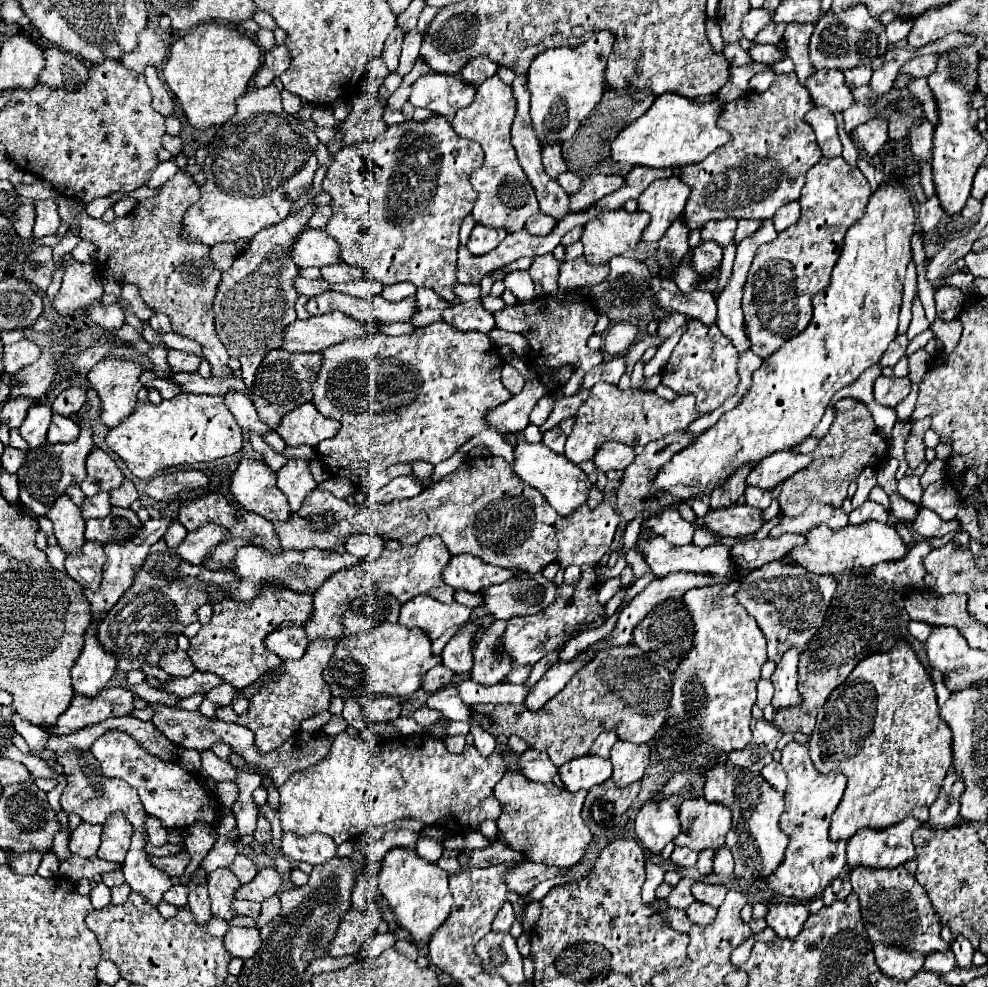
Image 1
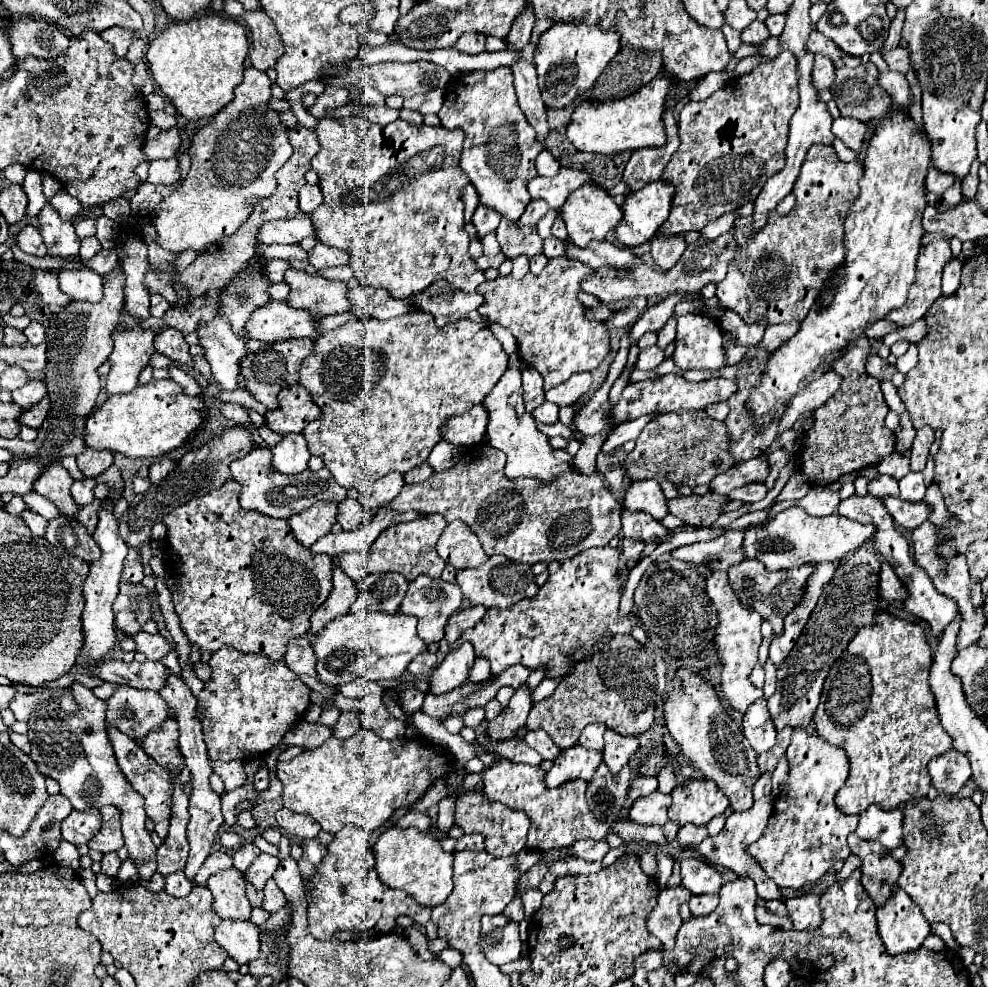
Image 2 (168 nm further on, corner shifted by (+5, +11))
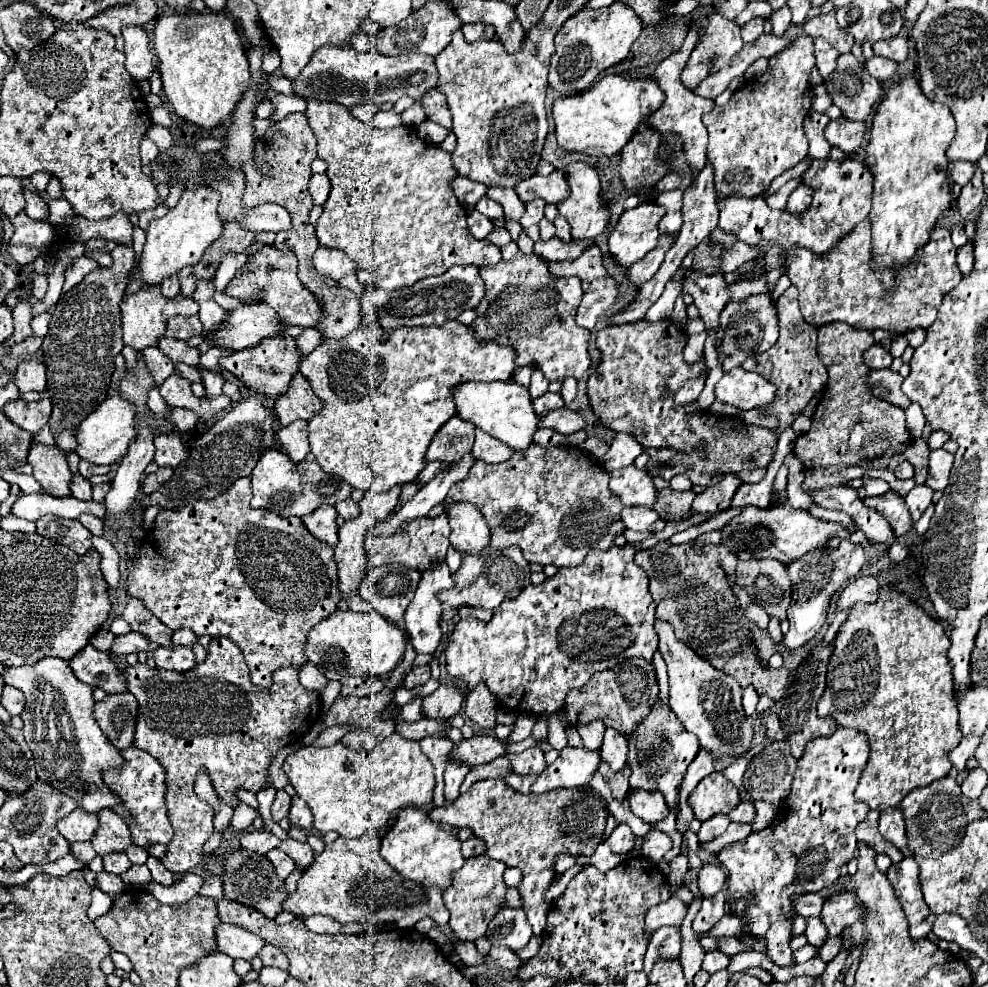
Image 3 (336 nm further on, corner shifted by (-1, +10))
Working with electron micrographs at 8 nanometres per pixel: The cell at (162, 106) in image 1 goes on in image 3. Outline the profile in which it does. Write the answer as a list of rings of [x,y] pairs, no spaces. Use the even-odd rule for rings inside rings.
[[[126,26],[122,36],[126,42],[126,70],[136,82],[148,82],[156,68],[156,56],[150,50],[150,38],[146,30],[142,26]]]

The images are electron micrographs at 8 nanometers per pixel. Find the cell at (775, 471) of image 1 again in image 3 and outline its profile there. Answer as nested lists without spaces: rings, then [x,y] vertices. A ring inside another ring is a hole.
[[[726,474],[718,484],[714,484],[712,488],[706,488],[702,494],[696,496],[696,502],[694,502],[696,512],[704,514],[704,512],[726,510],[740,484],[742,480],[736,474]]]

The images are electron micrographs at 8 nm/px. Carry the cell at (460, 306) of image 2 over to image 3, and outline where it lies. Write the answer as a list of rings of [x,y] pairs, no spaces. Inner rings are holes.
[[[452,266],[440,276],[430,276],[420,280],[412,288],[404,290],[376,290],[368,288],[362,294],[362,312],[364,326],[374,326],[380,322],[388,328],[400,326],[442,326],[446,320],[454,320],[460,312],[476,308],[484,298],[484,282],[476,266]],[[378,310],[378,312],[376,312]]]

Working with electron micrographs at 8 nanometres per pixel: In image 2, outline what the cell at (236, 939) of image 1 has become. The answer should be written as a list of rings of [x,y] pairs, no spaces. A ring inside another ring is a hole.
[[[224,919],[218,925],[214,939],[228,953],[228,957],[240,965],[254,961],[260,953],[260,931],[250,921]]]

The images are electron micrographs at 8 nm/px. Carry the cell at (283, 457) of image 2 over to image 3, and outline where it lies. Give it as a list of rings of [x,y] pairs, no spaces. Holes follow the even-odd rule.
[[[292,422],[286,428],[282,428],[278,432],[278,440],[282,444],[282,448],[286,450],[288,458],[292,458],[292,462],[304,462],[306,454],[310,452],[310,444],[308,444],[308,422]]]

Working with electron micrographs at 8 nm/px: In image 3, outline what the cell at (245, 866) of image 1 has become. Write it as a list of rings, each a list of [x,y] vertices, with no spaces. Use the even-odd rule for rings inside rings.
[[[256,830],[256,832],[248,832],[242,836],[242,848],[254,854],[266,854],[272,848],[280,846],[280,838],[276,838],[272,832],[268,830]]]

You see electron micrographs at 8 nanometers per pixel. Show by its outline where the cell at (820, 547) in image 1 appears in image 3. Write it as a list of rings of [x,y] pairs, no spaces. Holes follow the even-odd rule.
[[[786,504],[772,510],[760,510],[756,506],[748,506],[738,518],[734,518],[730,524],[722,528],[722,544],[728,546],[728,550],[732,550],[740,560],[772,558],[782,564],[792,564],[810,550],[818,548],[838,550],[840,542],[848,538],[850,532],[842,524],[824,522],[820,518],[814,518],[806,510],[794,510]]]

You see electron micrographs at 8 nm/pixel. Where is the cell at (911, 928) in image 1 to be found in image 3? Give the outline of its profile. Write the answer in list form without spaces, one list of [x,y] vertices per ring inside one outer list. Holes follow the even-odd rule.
[[[870,810],[870,812],[868,812],[866,820],[860,822],[860,826],[856,828],[856,838],[858,838],[858,842],[868,844],[868,846],[874,848],[876,852],[890,856],[892,864],[896,864],[896,862],[900,862],[904,856],[902,856],[902,852],[900,852],[896,846],[892,846],[892,844],[886,842],[884,838],[880,838],[880,834],[878,834],[878,814],[880,814],[878,810]]]

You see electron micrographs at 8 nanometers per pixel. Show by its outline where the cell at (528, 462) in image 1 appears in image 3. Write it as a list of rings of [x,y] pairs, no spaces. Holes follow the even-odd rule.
[[[468,382],[456,386],[456,408],[458,416],[470,420],[490,436],[498,438],[514,452],[526,452],[534,444],[534,432],[538,430],[540,416],[532,408],[530,392],[526,386],[516,382]]]

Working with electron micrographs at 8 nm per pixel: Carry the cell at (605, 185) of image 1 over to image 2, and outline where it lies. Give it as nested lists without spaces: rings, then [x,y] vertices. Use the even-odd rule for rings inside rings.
[[[560,167],[554,177],[534,177],[528,185],[532,199],[544,199],[550,207],[560,209],[566,197],[582,183],[590,181],[590,175],[572,167]]]

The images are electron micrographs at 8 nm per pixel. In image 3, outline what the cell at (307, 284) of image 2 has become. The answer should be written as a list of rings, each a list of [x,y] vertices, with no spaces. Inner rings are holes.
[[[264,246],[260,252],[256,252],[246,268],[250,268],[248,274],[242,274],[242,276],[236,276],[228,288],[226,288],[226,294],[234,296],[234,298],[240,298],[240,300],[248,300],[258,288],[262,290],[262,302],[270,304],[282,322],[288,322],[288,326],[316,326],[322,316],[324,316],[324,310],[322,310],[322,302],[320,298],[314,298],[314,294],[302,286],[298,274],[296,274],[296,258],[290,256],[290,252],[280,252],[276,250],[274,246]]]

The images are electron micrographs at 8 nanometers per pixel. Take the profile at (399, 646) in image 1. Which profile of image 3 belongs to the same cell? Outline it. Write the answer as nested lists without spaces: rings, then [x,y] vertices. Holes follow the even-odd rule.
[[[336,610],[310,630],[306,654],[330,680],[342,680],[346,676],[386,676],[402,660],[406,644],[406,632],[388,618],[382,618],[376,610],[366,614]]]

